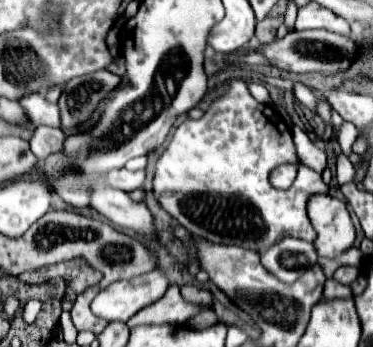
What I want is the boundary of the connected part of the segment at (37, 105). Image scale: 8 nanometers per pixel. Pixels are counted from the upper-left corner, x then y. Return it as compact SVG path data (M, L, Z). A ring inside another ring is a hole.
M33 92L21 98L21 106L27 110L35 124L59 127L59 108L57 104L49 104L43 94Z

